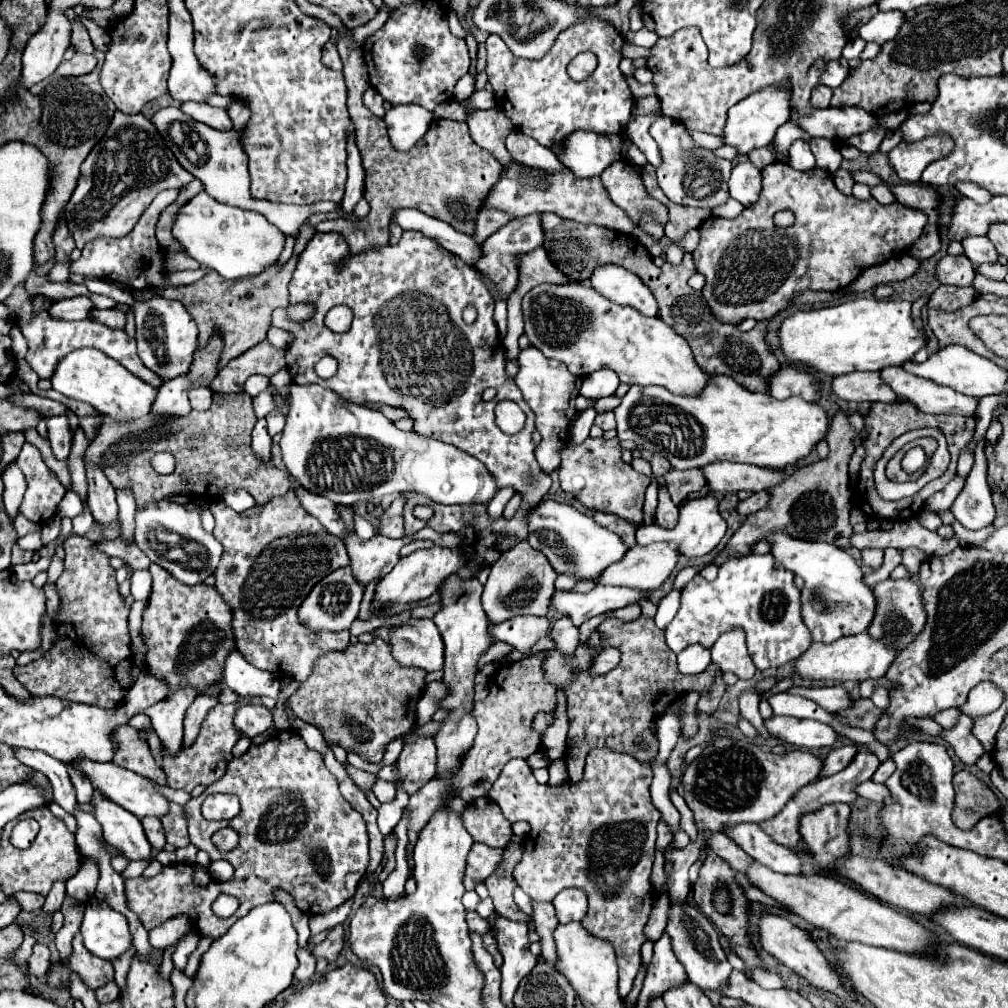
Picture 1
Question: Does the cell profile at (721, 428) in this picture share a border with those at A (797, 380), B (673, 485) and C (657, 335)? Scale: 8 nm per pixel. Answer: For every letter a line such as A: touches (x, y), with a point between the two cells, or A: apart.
A: touches (791, 396)
B: touches (686, 468)
C: touches (671, 392)

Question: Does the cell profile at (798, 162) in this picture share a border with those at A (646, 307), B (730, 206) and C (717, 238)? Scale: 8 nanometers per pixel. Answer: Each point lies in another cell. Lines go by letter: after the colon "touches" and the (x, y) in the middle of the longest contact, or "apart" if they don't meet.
A: apart
B: apart
C: touches (796, 169)

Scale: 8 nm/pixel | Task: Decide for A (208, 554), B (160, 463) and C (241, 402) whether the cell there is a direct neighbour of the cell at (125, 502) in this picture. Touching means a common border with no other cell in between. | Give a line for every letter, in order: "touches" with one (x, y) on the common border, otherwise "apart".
A: touches (135, 525)
B: apart
C: touches (131, 492)

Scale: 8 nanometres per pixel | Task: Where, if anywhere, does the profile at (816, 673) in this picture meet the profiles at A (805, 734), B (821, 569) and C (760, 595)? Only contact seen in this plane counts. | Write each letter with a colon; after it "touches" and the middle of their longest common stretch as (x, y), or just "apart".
A: apart
B: touches (839, 638)
C: touches (804, 651)

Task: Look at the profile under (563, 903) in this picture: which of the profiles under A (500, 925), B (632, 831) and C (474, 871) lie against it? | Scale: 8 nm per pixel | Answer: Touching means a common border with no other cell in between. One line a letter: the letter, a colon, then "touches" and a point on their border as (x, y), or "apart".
A: apart
B: touches (581, 893)
C: apart

